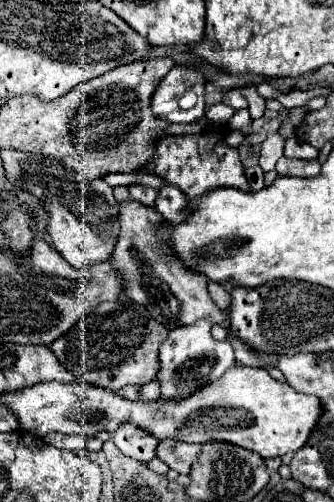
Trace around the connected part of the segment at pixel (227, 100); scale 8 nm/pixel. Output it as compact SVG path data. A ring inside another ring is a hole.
M228 93L224 94L222 102L234 109L248 108L248 102L241 93Z

